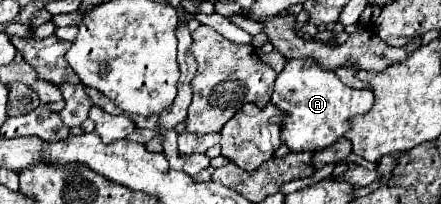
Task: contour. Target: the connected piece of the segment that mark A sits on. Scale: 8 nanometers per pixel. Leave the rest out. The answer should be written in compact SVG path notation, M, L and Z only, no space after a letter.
M299 58L289 60L283 72L277 76L271 102L287 114L285 118L281 118L281 140L289 146L289 150L317 152L321 148L329 148L329 144L335 144L339 138L343 138L345 132L349 132L351 120L357 114L365 114L371 110L373 92L349 88L333 72L323 70L309 58Z

